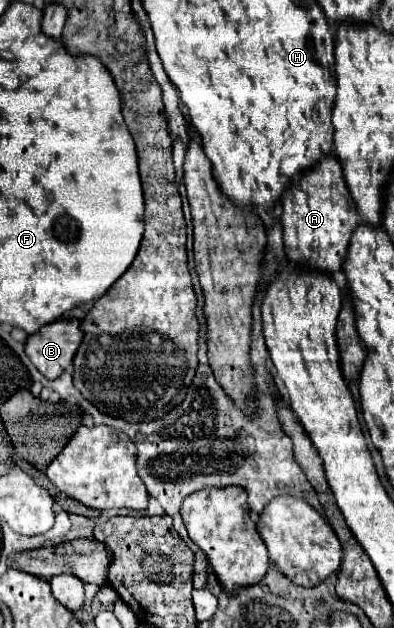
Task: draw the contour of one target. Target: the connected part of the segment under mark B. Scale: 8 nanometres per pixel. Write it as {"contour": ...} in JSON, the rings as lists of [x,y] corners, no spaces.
{"contour":[[[58,320],[58,322],[52,322],[46,328],[42,326],[42,330],[38,334],[28,336],[28,340],[26,340],[26,356],[30,358],[30,362],[48,380],[54,380],[54,378],[58,378],[72,364],[72,358],[74,358],[78,346],[80,346],[80,342],[82,342],[80,322],[78,320]]]}

